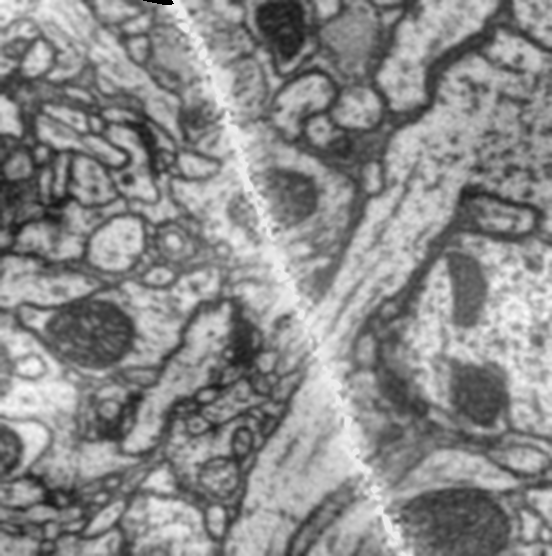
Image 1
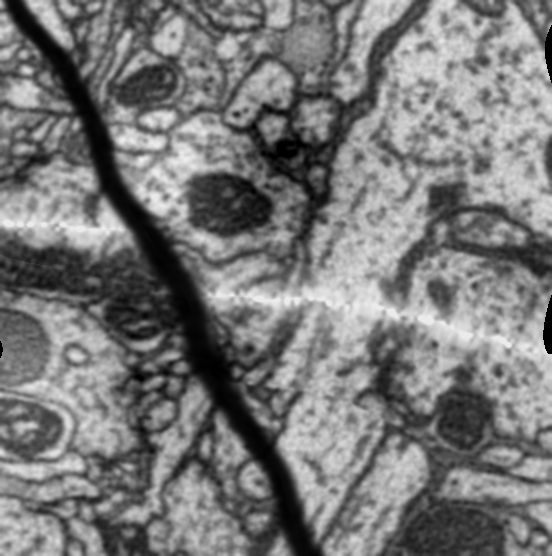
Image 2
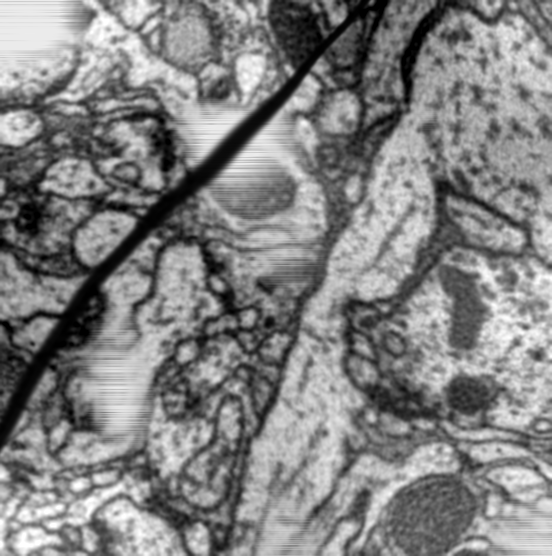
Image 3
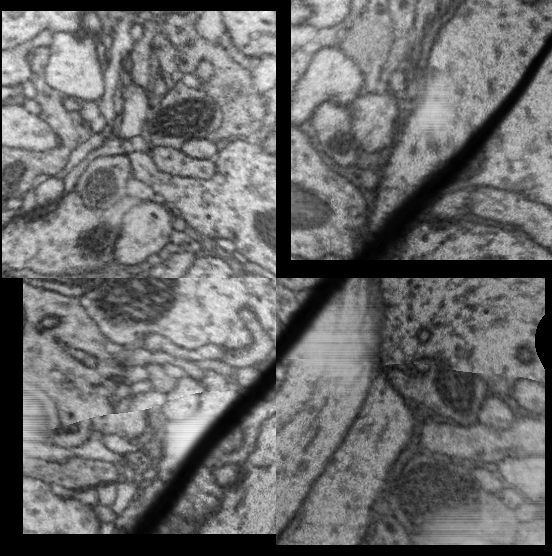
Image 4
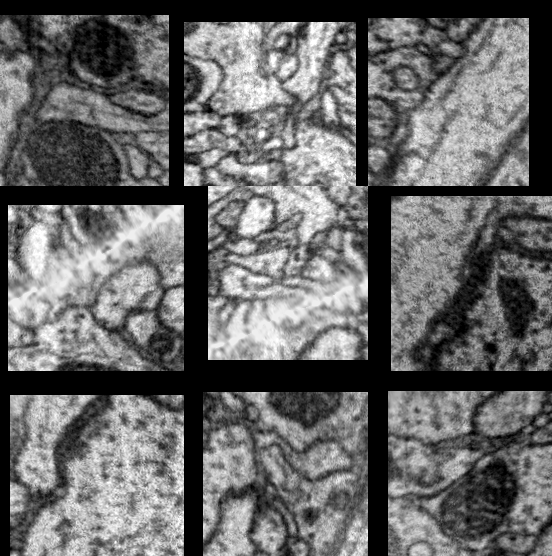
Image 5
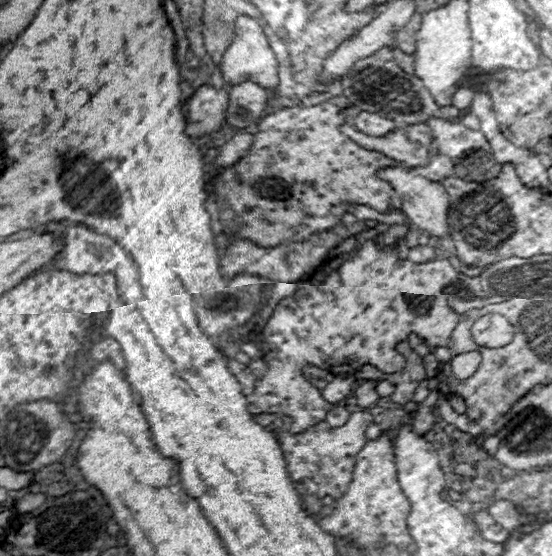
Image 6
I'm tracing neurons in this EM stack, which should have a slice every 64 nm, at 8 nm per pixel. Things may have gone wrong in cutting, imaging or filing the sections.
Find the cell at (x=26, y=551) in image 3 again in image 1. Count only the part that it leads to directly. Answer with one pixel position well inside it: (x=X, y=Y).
(x=97, y=551)

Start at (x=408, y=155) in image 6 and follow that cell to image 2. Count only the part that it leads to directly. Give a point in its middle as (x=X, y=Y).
(x=124, y=137)

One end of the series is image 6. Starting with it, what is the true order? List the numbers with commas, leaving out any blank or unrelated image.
6, 4, 2, 5, 1, 3

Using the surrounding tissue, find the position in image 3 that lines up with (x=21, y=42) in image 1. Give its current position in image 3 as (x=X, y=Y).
(x=52, y=65)

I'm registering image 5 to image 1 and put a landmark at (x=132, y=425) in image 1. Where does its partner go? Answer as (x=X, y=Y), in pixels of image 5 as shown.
(x=298, y=58)

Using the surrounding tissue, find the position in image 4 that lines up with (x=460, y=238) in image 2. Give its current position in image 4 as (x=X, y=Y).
(x=468, y=208)

